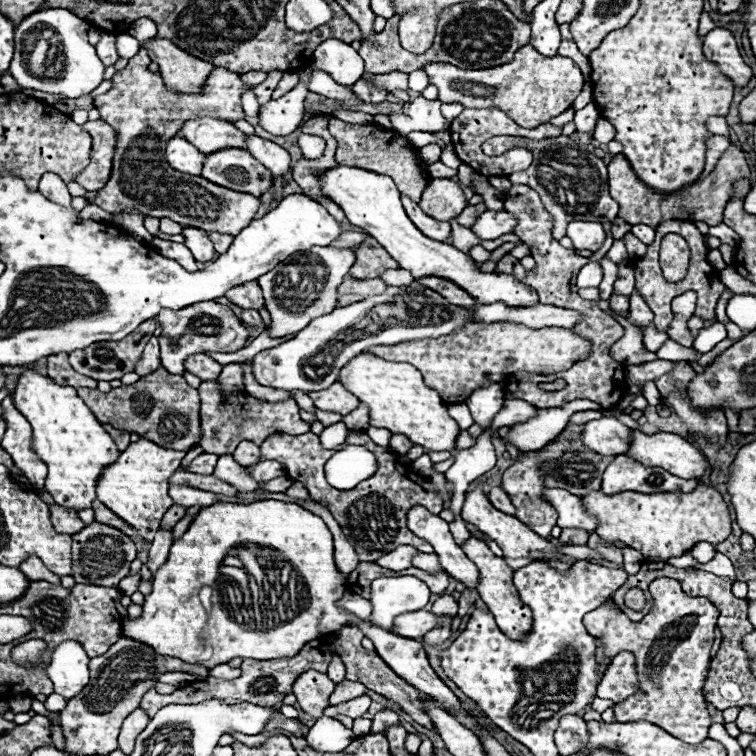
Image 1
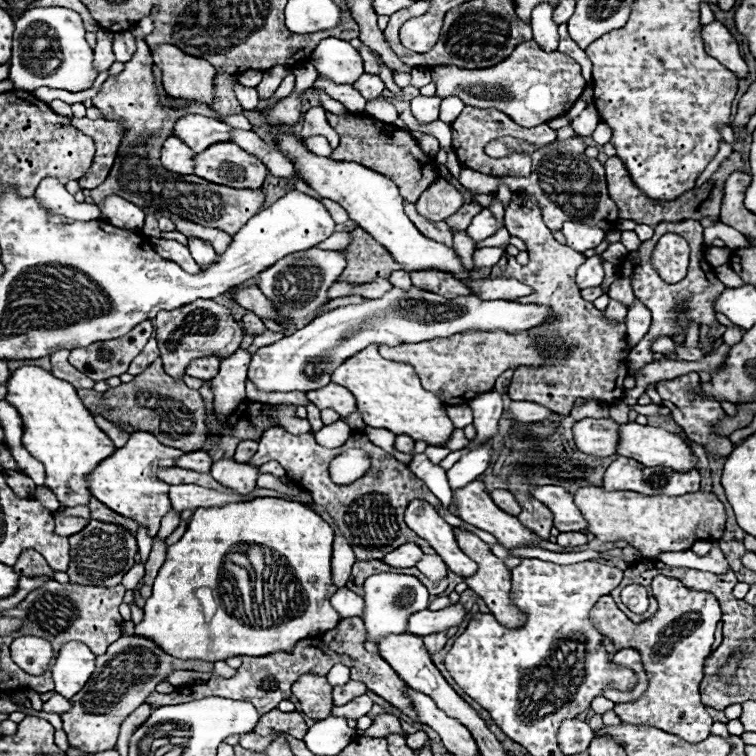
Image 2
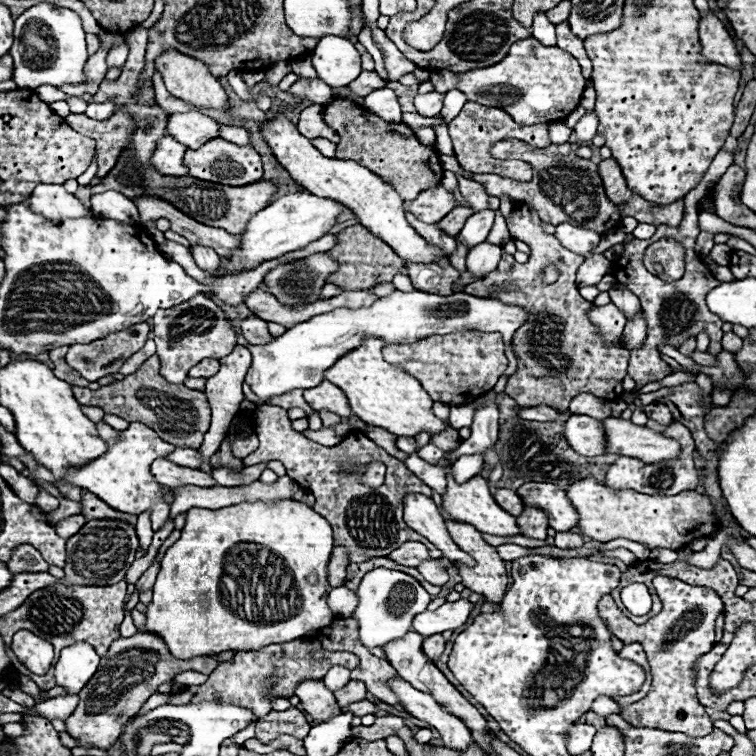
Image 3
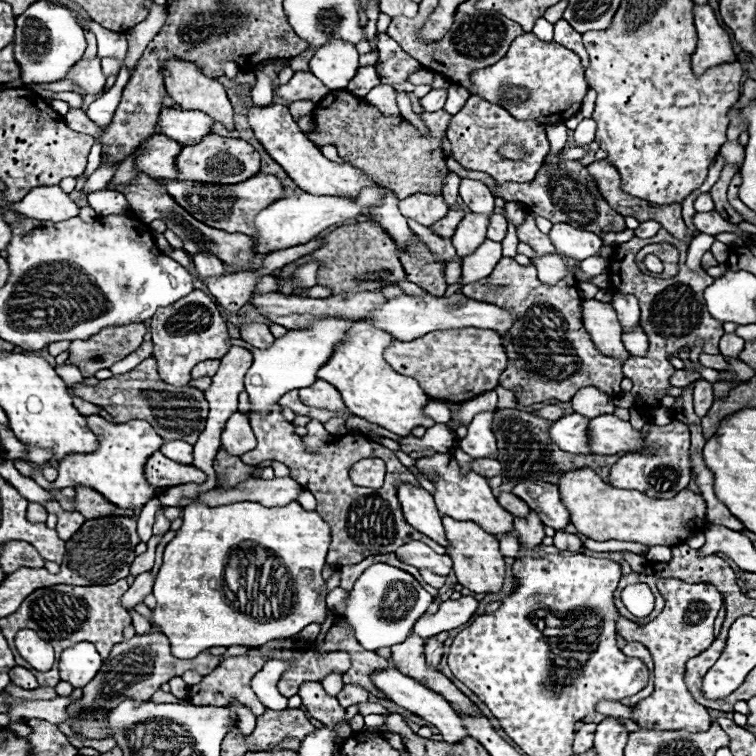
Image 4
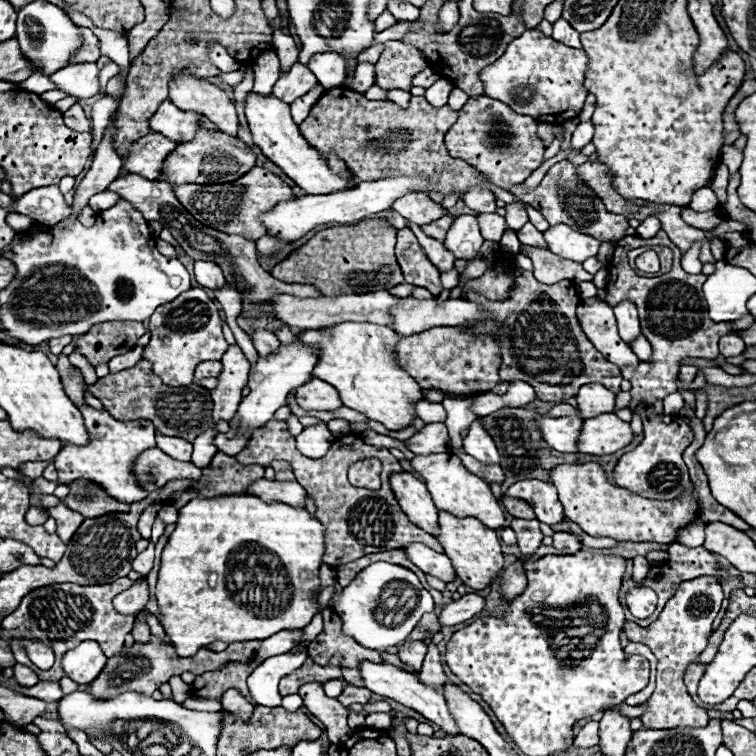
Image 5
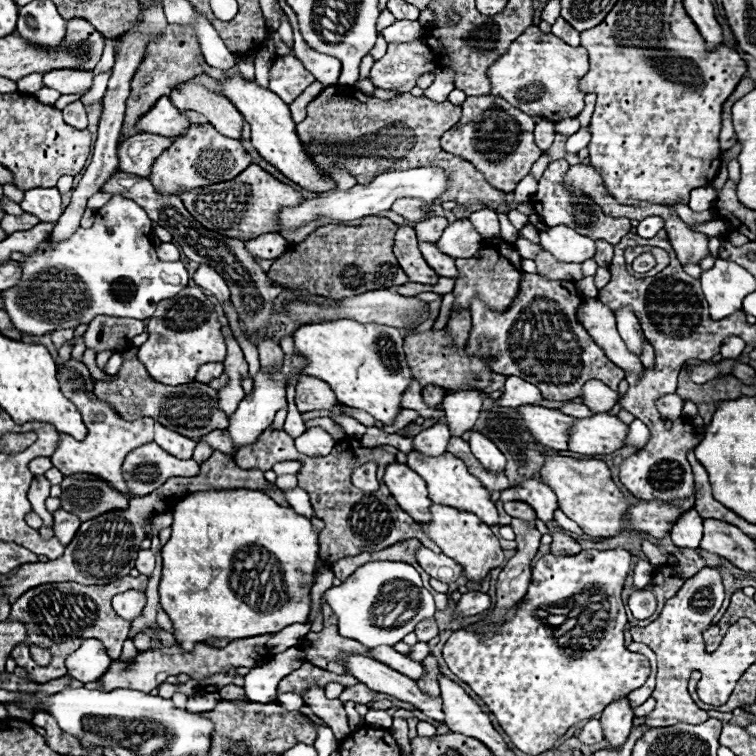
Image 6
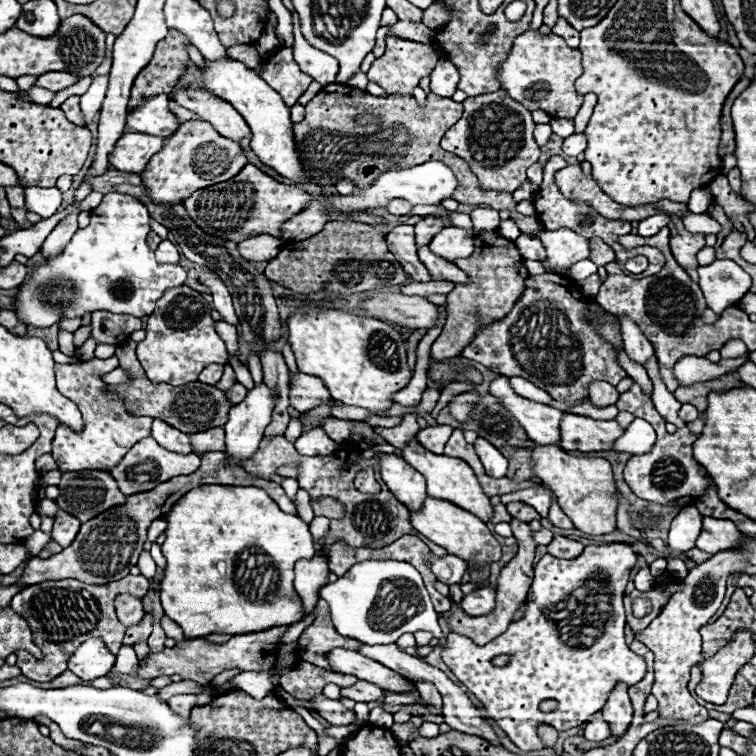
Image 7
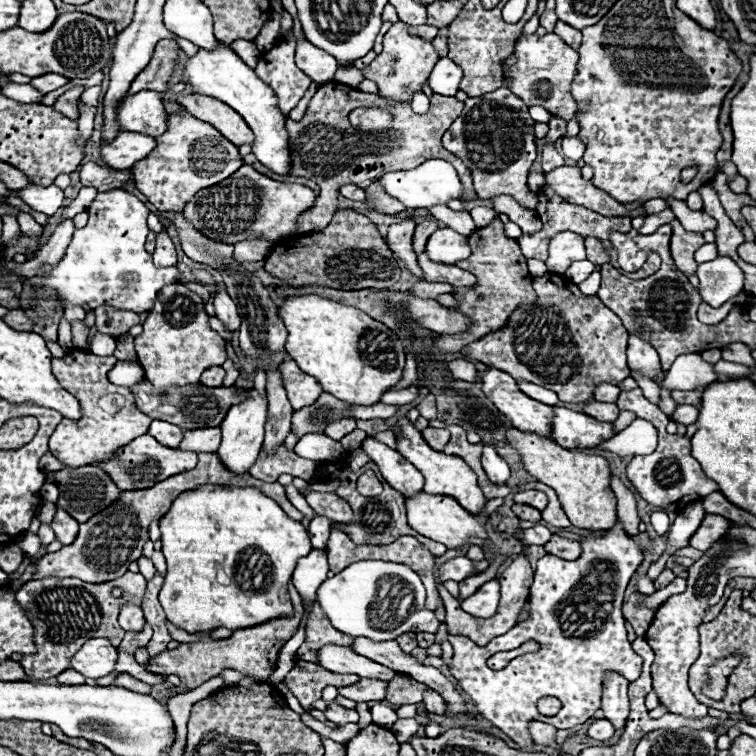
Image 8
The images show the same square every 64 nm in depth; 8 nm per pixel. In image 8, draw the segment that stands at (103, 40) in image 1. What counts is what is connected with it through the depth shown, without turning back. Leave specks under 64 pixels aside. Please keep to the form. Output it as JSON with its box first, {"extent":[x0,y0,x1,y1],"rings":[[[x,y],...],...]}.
{"extent":[30,74,68,94],"rings":[[[44,74],[44,76],[38,76],[38,78],[34,78],[30,84],[36,88],[36,90],[40,90],[42,94],[48,94],[48,92],[52,92],[52,90],[58,90],[60,86],[64,86],[68,80],[64,78],[64,76],[60,76],[60,74]]]}

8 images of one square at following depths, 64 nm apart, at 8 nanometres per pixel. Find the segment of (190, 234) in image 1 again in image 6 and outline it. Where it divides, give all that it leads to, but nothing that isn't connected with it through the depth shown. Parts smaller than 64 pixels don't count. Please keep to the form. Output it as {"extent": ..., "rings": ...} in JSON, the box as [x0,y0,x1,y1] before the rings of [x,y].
{"extent":[194,264,230,304],"rings":[[[200,264],[200,268],[198,268],[196,274],[194,274],[194,282],[196,282],[198,286],[210,290],[210,292],[216,296],[218,304],[226,304],[226,302],[230,300],[230,292],[228,292],[228,286],[226,286],[224,278],[222,278],[216,270],[212,270],[210,266]]]}

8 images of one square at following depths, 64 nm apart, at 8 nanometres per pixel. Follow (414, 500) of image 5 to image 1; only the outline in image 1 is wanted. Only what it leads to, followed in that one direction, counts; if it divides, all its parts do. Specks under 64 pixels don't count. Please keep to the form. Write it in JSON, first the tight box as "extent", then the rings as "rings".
{"extent":[408,506,478,588],"rings":[[[412,506],[408,512],[408,528],[418,538],[432,544],[446,574],[464,582],[468,588],[474,588],[474,584],[478,582],[478,568],[454,542],[446,520],[430,514],[424,506]]]}

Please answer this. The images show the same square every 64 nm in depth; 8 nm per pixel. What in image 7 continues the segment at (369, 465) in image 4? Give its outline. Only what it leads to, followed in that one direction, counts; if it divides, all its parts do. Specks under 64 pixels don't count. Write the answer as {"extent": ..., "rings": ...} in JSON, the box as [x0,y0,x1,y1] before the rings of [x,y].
{"extent":[354,468,380,494],"rings":[[[372,468],[360,470],[360,472],[356,474],[354,484],[356,484],[356,488],[360,488],[360,492],[364,492],[364,494],[376,494],[376,492],[380,490],[380,484],[376,482]]]}

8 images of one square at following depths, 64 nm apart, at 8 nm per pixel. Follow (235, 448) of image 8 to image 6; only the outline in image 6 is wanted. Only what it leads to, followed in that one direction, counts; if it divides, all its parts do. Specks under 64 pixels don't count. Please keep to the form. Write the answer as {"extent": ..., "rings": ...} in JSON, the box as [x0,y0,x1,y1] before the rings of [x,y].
{"extent":[226,356,304,448],"rings":[[[284,356],[284,366],[282,366],[282,372],[276,372],[274,376],[266,374],[264,370],[260,370],[256,376],[254,376],[254,390],[240,402],[240,406],[236,408],[236,412],[230,416],[230,426],[226,428],[228,434],[230,434],[230,440],[234,442],[234,448],[242,448],[242,446],[252,446],[256,440],[258,440],[258,434],[262,434],[262,430],[266,430],[266,426],[272,424],[274,420],[274,414],[286,406],[282,404],[286,400],[286,386],[290,382],[290,376],[292,372],[296,370],[298,374],[302,374],[302,366],[304,366],[304,360],[300,356]]]}

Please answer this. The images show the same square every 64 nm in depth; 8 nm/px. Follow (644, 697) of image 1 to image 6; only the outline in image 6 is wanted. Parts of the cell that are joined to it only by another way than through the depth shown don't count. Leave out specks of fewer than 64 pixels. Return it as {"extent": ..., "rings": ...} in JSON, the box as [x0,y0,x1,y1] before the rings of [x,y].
{"extent":[630,566,722,728],"rings":[[[706,566],[700,572],[696,572],[692,578],[686,578],[682,588],[676,592],[674,598],[666,602],[662,608],[658,620],[648,624],[646,628],[630,626],[634,642],[642,642],[650,646],[658,658],[658,676],[656,676],[656,688],[652,696],[656,698],[656,708],[648,714],[646,724],[650,728],[664,728],[678,722],[688,724],[702,724],[706,722],[708,714],[706,710],[698,708],[696,702],[690,698],[686,684],[694,668],[702,664],[702,658],[706,658],[702,632],[706,626],[710,626],[712,618],[722,606],[722,568],[720,566]]]}

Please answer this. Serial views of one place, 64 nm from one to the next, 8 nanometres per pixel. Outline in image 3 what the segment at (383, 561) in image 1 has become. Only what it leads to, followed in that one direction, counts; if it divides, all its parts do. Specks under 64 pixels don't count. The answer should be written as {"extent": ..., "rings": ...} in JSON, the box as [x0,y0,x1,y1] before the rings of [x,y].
{"extent":[390,542,432,568],"rings":[[[406,542],[406,544],[402,544],[398,550],[394,550],[394,552],[390,554],[390,558],[392,558],[394,562],[402,564],[402,566],[414,566],[414,568],[416,568],[418,564],[426,562],[426,560],[432,560],[428,548],[422,546],[420,542]]]}

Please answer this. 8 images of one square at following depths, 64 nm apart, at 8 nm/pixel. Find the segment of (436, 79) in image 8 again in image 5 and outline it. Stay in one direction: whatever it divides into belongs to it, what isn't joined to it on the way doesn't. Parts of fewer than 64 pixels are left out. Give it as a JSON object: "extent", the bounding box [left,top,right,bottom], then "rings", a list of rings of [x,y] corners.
{"extent":[426,76,454,106],"rings":[[[440,76],[430,88],[426,88],[426,100],[432,104],[432,106],[444,106],[448,102],[448,94],[452,92],[454,84],[450,82],[450,78],[446,76]]]}

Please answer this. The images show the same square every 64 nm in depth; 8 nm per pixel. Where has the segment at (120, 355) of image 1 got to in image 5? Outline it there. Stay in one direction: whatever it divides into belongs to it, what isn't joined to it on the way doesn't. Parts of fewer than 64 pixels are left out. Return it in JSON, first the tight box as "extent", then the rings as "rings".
{"extent":[76,322,146,366],"rings":[[[100,322],[80,336],[76,348],[92,366],[98,366],[118,354],[130,352],[144,332],[146,328],[142,322]]]}

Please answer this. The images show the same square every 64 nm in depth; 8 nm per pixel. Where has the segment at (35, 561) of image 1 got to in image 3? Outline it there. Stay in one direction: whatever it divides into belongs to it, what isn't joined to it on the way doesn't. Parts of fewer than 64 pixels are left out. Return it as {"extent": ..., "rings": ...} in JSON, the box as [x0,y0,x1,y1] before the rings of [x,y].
{"extent":[6,544,48,574],"rings":[[[22,544],[22,546],[14,548],[14,552],[10,554],[10,560],[6,562],[6,568],[12,574],[16,574],[16,572],[46,572],[48,564],[38,554],[38,550],[34,550],[34,546]]]}

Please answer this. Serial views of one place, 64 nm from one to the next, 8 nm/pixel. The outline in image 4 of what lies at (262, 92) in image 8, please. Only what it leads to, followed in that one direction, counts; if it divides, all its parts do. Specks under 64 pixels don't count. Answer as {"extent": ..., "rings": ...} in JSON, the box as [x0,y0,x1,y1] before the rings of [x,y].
{"extent":[248,104,374,196],"rings":[[[268,104],[268,106],[252,106],[248,110],[248,124],[254,130],[254,136],[264,146],[264,150],[286,170],[286,174],[310,194],[322,196],[356,196],[364,186],[372,186],[374,182],[366,178],[358,168],[348,162],[336,164],[322,156],[320,148],[308,140],[308,136],[298,128],[292,120],[290,112],[282,104]]]}

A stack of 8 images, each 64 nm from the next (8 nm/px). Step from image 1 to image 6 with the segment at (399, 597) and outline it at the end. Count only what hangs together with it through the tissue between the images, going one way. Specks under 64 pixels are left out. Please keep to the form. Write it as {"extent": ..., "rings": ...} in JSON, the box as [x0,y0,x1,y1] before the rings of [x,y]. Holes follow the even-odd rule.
{"extent":[324,560,436,648],"rings":[[[376,560],[376,562],[366,562],[360,568],[354,570],[354,574],[348,576],[348,580],[344,580],[340,586],[332,586],[324,592],[326,602],[332,606],[332,612],[338,618],[338,632],[344,638],[352,638],[362,642],[366,648],[376,648],[376,646],[394,646],[396,642],[400,642],[406,634],[414,632],[414,628],[424,620],[424,618],[432,618],[436,608],[434,608],[434,598],[432,594],[422,586],[420,574],[414,570],[414,566],[406,564],[406,562],[388,562],[388,560]],[[392,580],[406,580],[410,582],[410,586],[414,588],[414,592],[410,594],[410,604],[406,604],[406,608],[414,610],[414,616],[408,622],[402,622],[396,628],[384,628],[376,624],[376,618],[372,614],[372,606],[378,602],[380,590],[384,584],[392,582]]]}

